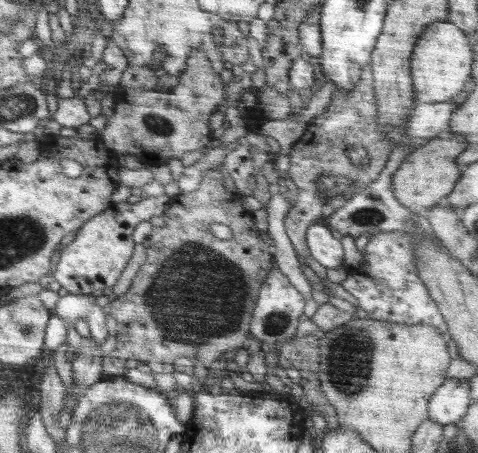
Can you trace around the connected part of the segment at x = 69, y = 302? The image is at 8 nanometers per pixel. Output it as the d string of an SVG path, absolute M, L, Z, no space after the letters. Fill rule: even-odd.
M68 293L59 298L53 314L59 316L65 324L67 322L67 325L74 326L77 320L84 320L89 326L91 338L97 343L102 344L109 335L106 316L92 295Z

